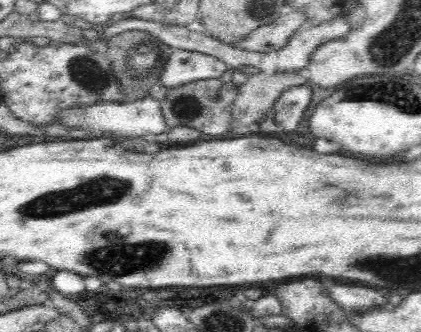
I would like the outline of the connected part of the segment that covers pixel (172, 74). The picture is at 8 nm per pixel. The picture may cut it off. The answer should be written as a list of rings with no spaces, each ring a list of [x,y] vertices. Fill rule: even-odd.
[[[173,50],[160,74],[159,82],[168,89],[195,80],[220,78],[231,66],[209,54]]]

